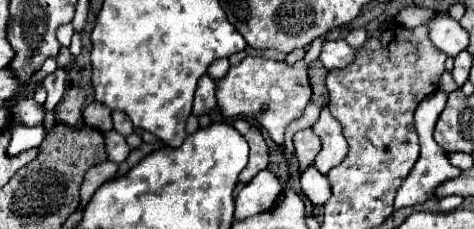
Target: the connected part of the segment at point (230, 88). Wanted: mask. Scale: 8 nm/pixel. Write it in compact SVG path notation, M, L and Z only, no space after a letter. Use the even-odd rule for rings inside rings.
M318 38L310 44L306 56L296 64L288 66L286 62L274 62L266 58L244 58L238 66L230 66L224 78L216 80L216 98L224 116L248 116L256 118L270 138L282 146L286 126L300 118L306 104L310 102L310 84L308 84L308 64L318 58L324 38Z

